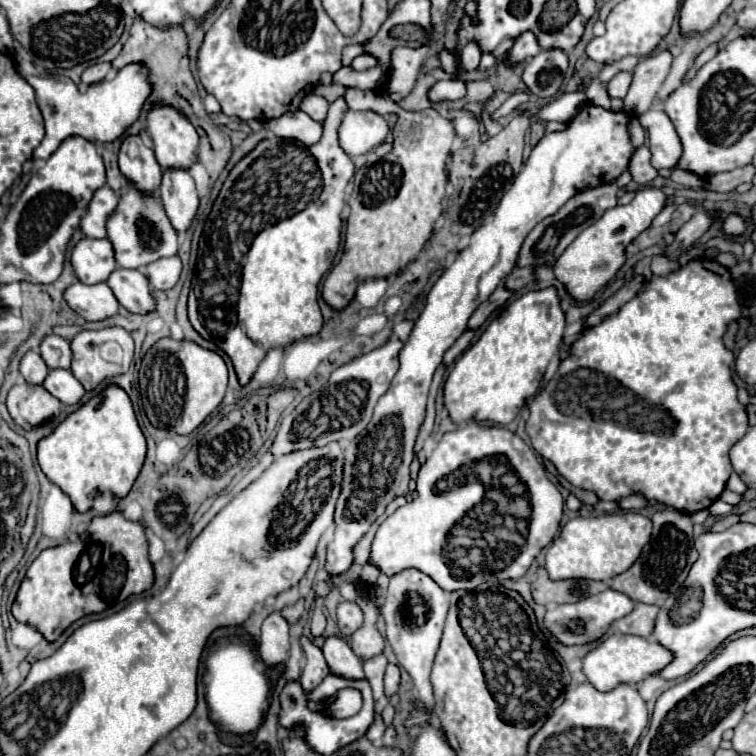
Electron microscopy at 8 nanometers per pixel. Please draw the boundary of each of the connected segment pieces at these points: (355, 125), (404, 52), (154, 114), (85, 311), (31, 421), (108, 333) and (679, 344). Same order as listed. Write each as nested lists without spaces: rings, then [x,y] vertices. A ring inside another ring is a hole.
[[[347,110],[339,126],[339,146],[349,158],[361,156],[379,146],[389,134],[389,122],[375,112]]]
[[[429,46],[421,48],[397,47],[391,53],[389,96],[391,100],[403,100],[415,86],[419,70],[427,58]]]
[[[153,104],[147,112],[147,134],[153,140],[157,162],[167,166],[189,168],[197,154],[199,136],[183,112],[167,104]]]
[[[75,282],[63,292],[65,302],[85,320],[103,320],[119,310],[119,302],[111,294],[111,288],[105,282],[99,284],[83,284]]]
[[[15,384],[7,396],[7,408],[11,418],[25,430],[31,430],[45,420],[59,414],[61,402],[51,396],[43,386]]]
[[[109,326],[103,330],[81,330],[71,340],[71,350],[73,350],[71,372],[85,386],[85,390],[93,390],[105,378],[127,372],[133,362],[133,338],[121,326]]]
[[[691,260],[685,266],[665,274],[665,276],[651,276],[647,284],[627,302],[619,308],[617,314],[611,314],[603,318],[599,324],[583,328],[579,332],[579,338],[571,344],[571,354],[561,360],[555,376],[547,382],[543,390],[537,392],[537,396],[529,404],[529,420],[525,424],[525,430],[531,438],[533,448],[547,460],[555,464],[561,476],[565,476],[573,486],[593,490],[601,500],[621,500],[629,494],[643,494],[649,500],[659,500],[663,504],[669,504],[685,514],[697,512],[707,508],[725,488],[725,480],[731,474],[731,462],[729,462],[729,450],[731,446],[745,434],[747,430],[747,412],[745,406],[737,400],[737,386],[733,384],[731,364],[733,354],[723,346],[723,334],[727,326],[741,316],[741,308],[737,302],[737,290],[731,280],[731,274],[725,266],[721,266],[717,260]]]

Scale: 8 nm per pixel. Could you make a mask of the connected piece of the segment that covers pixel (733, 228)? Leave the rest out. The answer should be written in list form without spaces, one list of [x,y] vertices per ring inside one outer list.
[[[731,214],[731,216],[725,216],[723,218],[723,232],[727,236],[741,236],[745,232],[745,220],[737,214]]]

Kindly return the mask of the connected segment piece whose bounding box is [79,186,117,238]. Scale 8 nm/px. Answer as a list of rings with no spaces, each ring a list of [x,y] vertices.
[[[101,186],[93,194],[93,198],[87,206],[87,212],[79,224],[85,236],[89,236],[89,238],[105,238],[107,236],[105,222],[107,222],[107,214],[111,214],[111,210],[115,210],[115,198],[117,198],[117,194],[109,186]]]

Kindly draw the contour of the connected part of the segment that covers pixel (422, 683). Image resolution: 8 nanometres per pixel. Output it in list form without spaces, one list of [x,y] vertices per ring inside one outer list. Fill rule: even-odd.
[[[417,568],[401,570],[399,574],[391,576],[387,598],[381,606],[381,614],[387,624],[387,642],[393,646],[399,664],[409,672],[413,678],[413,686],[419,694],[421,702],[427,702],[427,706],[433,706],[433,690],[431,690],[431,666],[433,658],[439,648],[441,630],[445,624],[445,616],[449,610],[449,592],[439,588],[433,578],[423,574]]]

